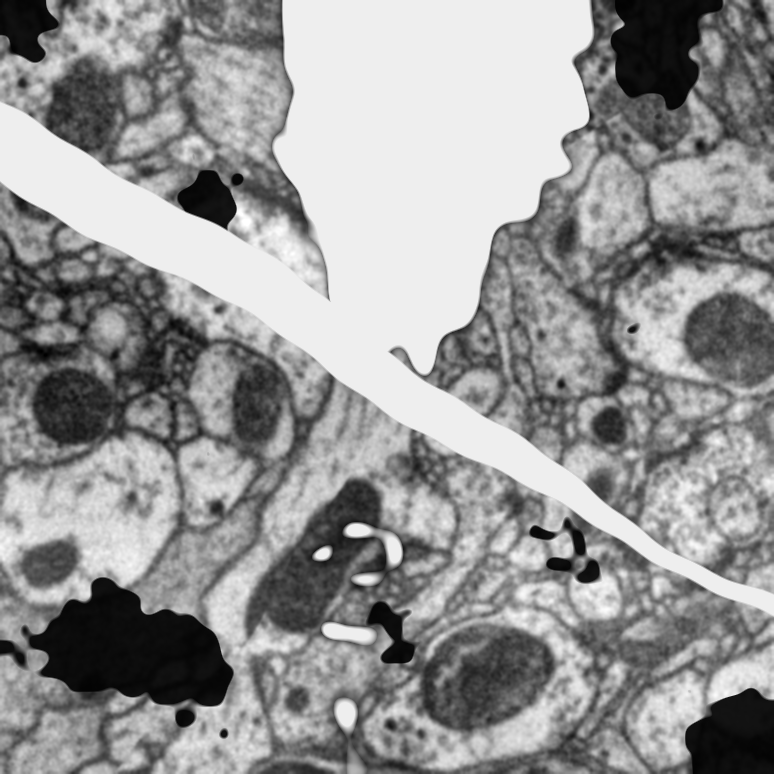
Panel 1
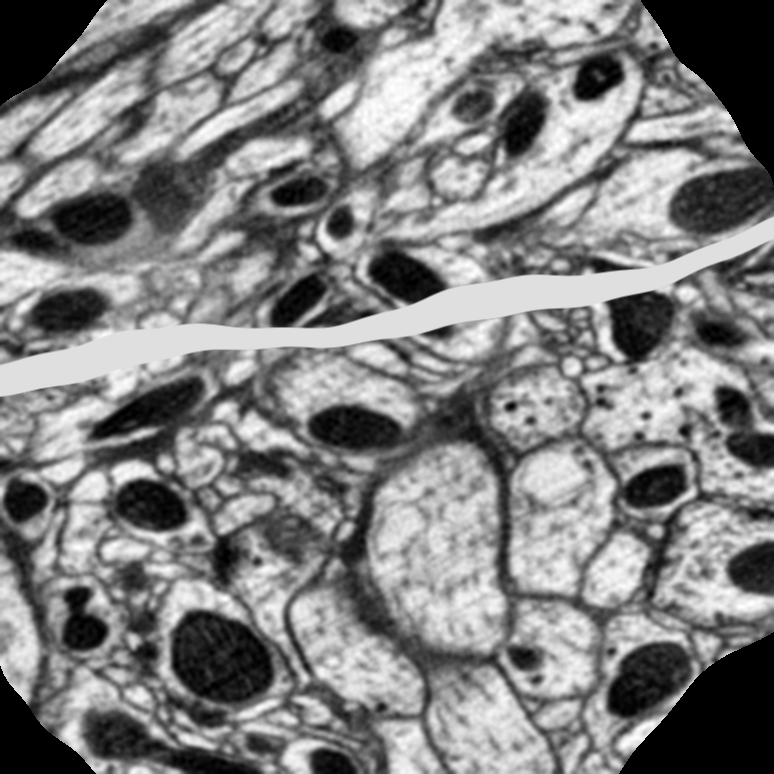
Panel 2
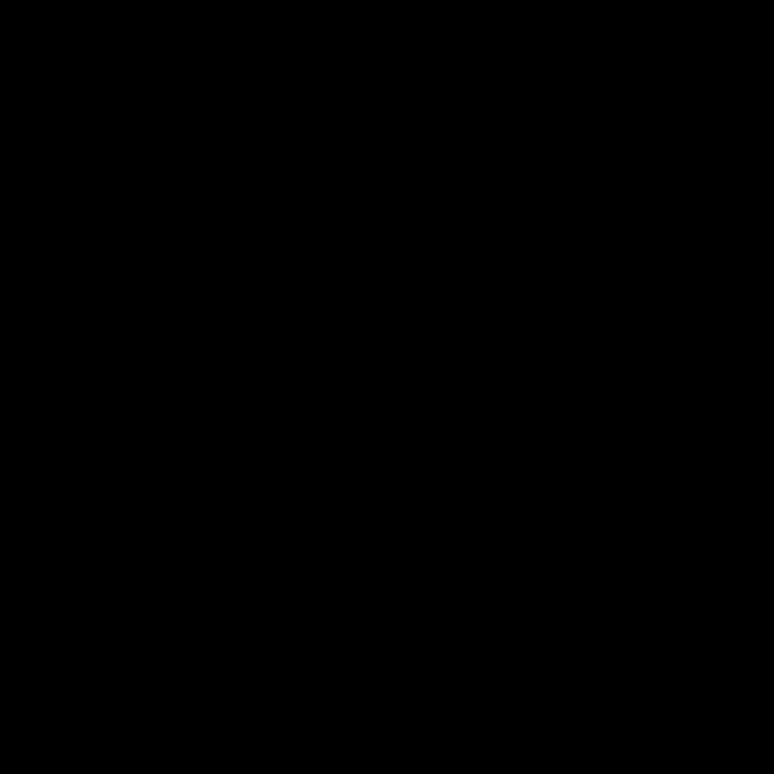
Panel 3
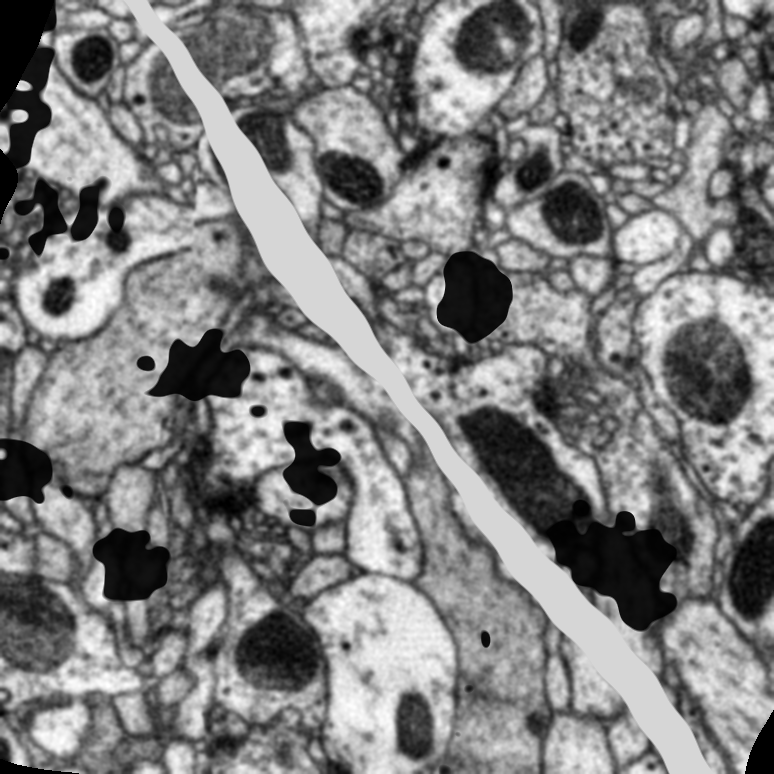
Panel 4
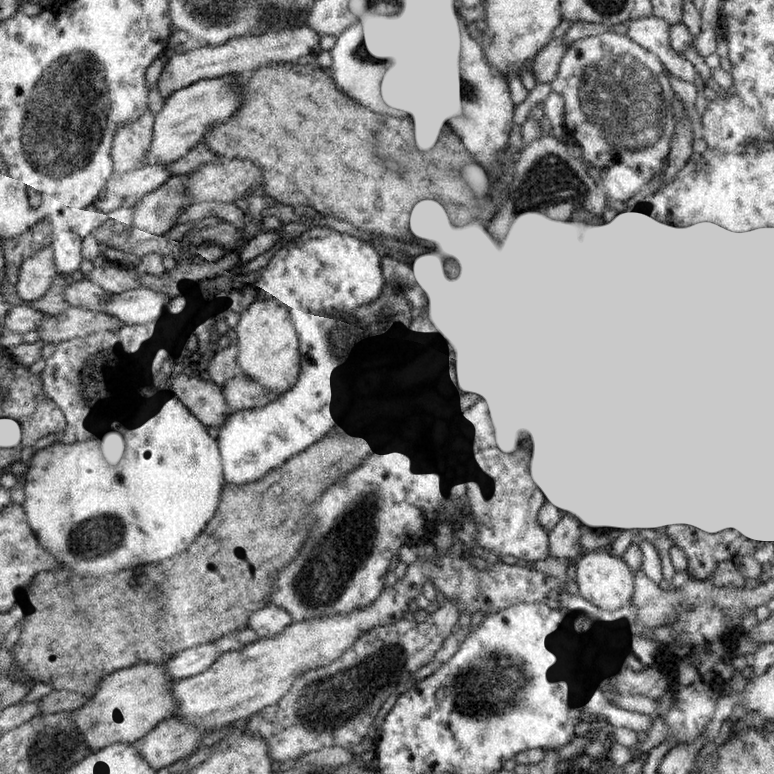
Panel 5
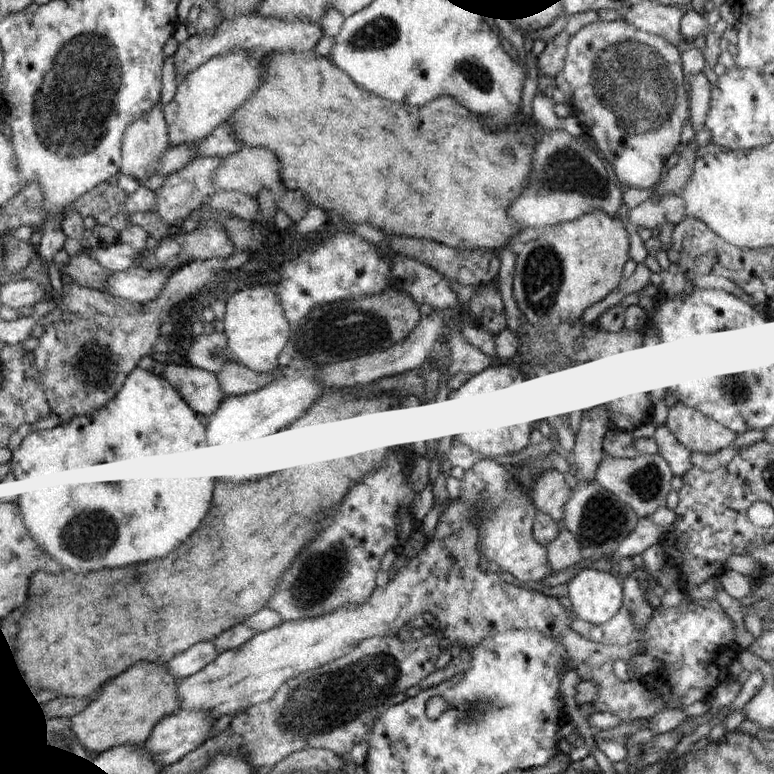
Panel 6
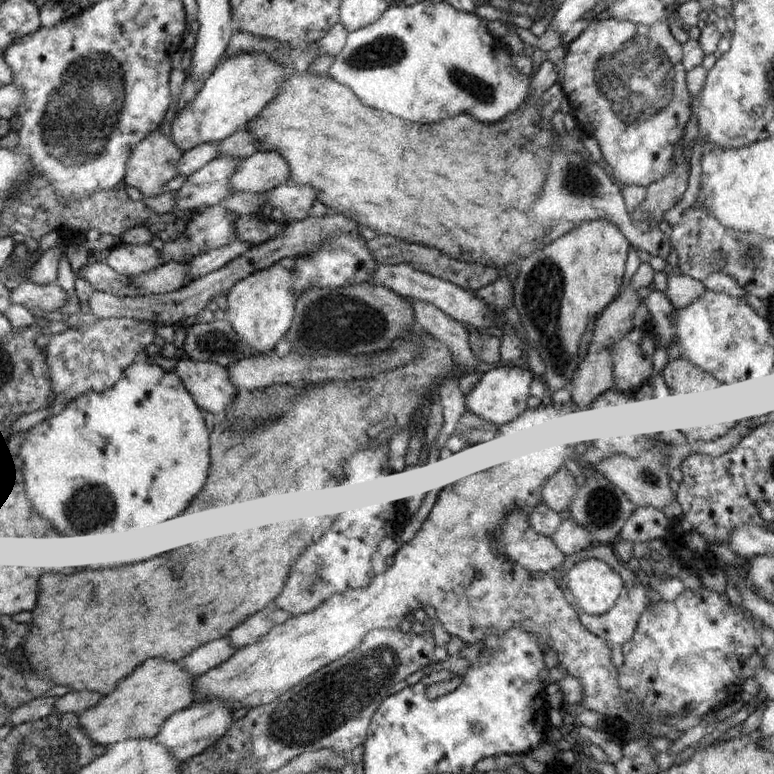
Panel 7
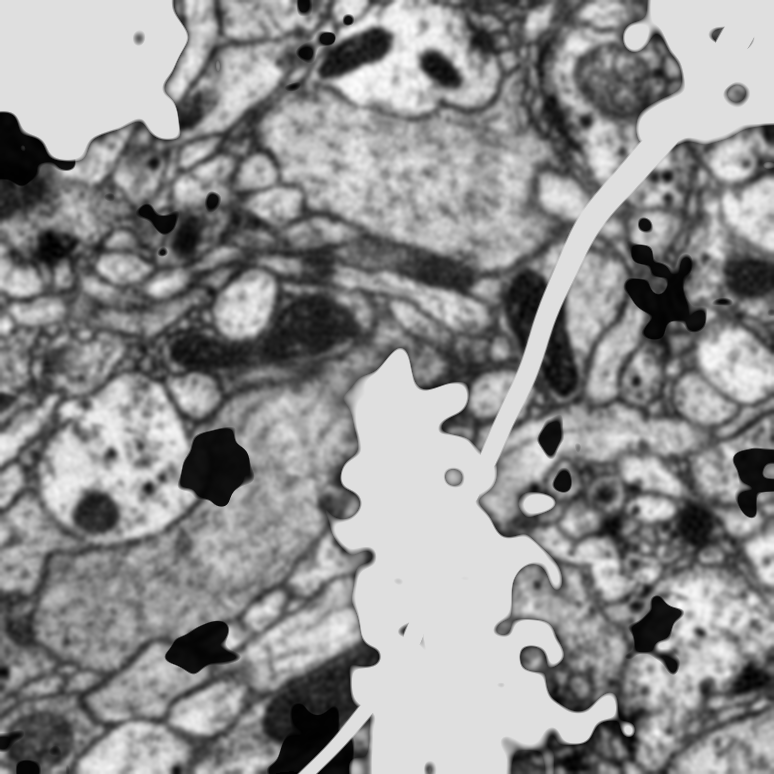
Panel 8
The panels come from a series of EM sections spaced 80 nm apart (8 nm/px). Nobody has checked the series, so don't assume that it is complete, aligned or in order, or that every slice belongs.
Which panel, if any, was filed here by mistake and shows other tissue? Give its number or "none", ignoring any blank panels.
2

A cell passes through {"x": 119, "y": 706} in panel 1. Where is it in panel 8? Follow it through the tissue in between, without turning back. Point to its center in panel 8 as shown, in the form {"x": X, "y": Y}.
{"x": 232, "y": 637}

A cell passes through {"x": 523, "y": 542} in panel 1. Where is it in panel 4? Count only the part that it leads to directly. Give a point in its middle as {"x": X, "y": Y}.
{"x": 594, "y": 275}

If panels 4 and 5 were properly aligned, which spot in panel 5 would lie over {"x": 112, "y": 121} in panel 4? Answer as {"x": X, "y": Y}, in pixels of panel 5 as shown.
{"x": 555, "y": 37}

